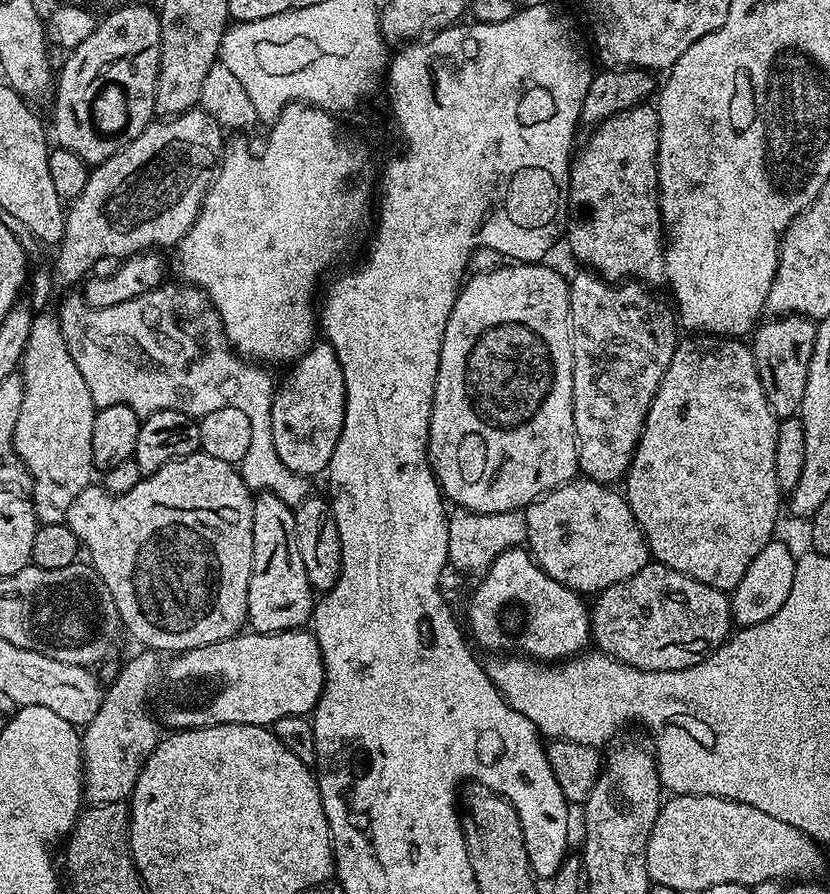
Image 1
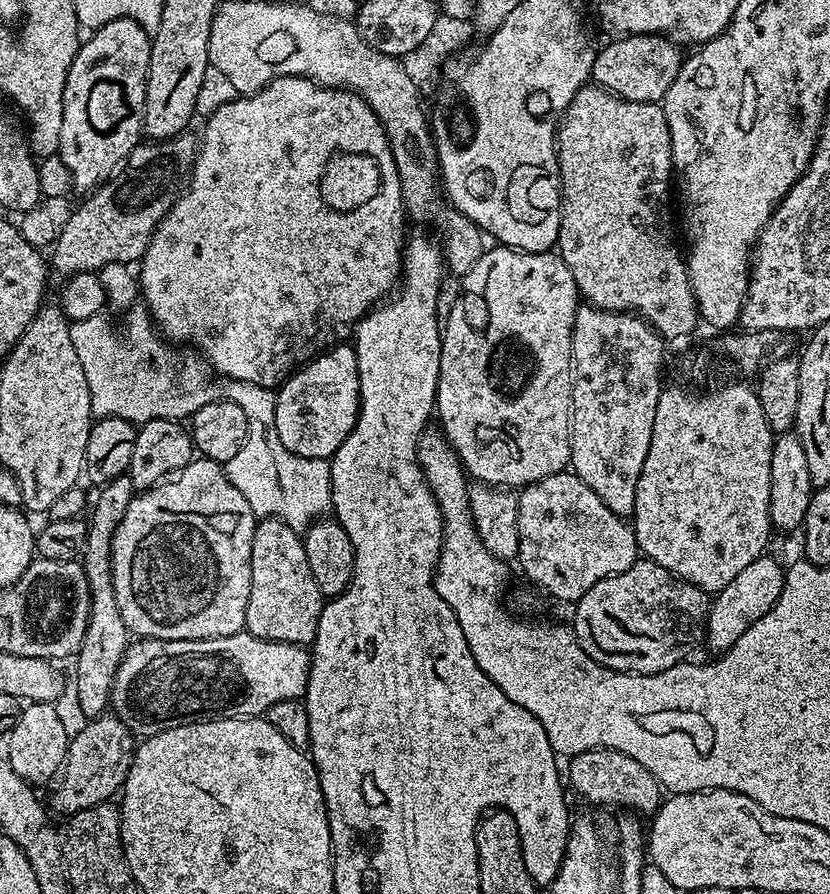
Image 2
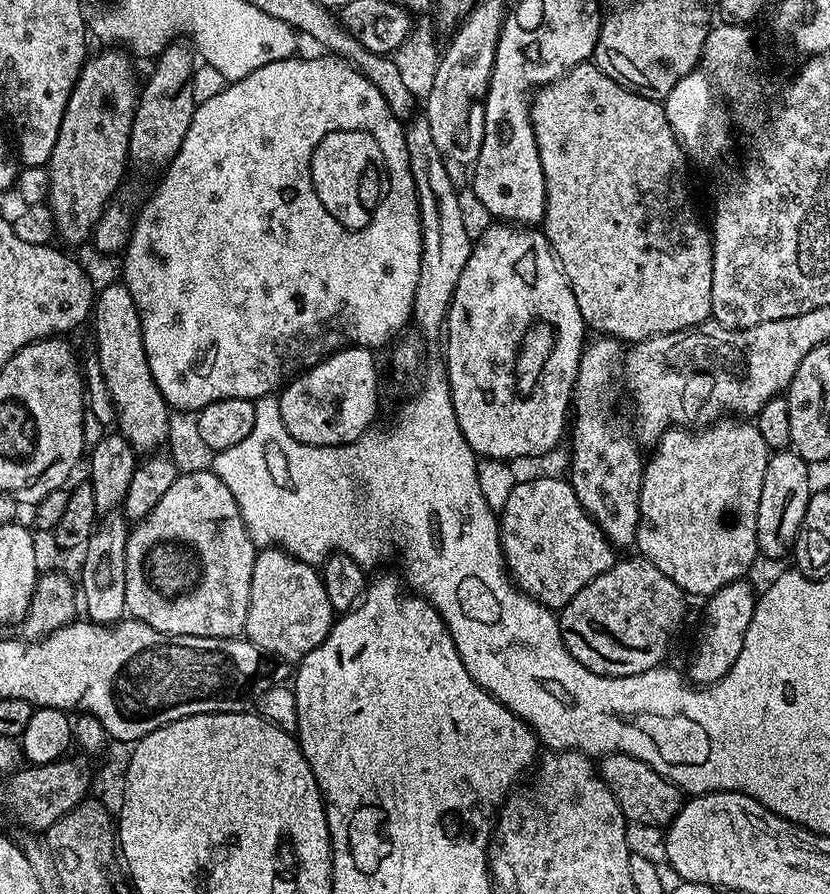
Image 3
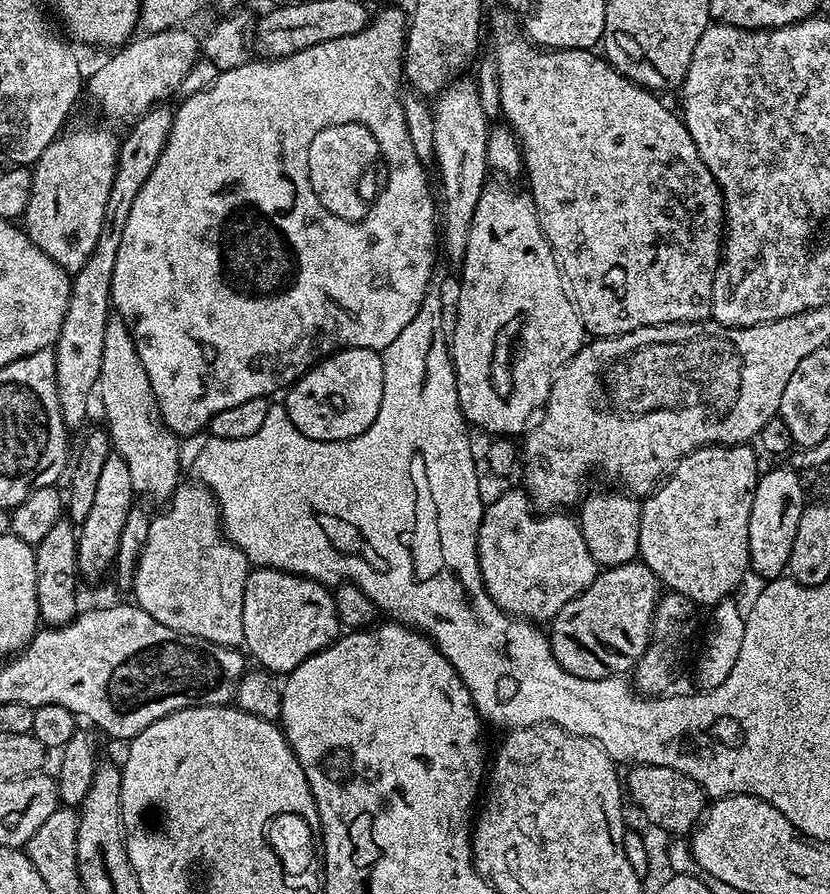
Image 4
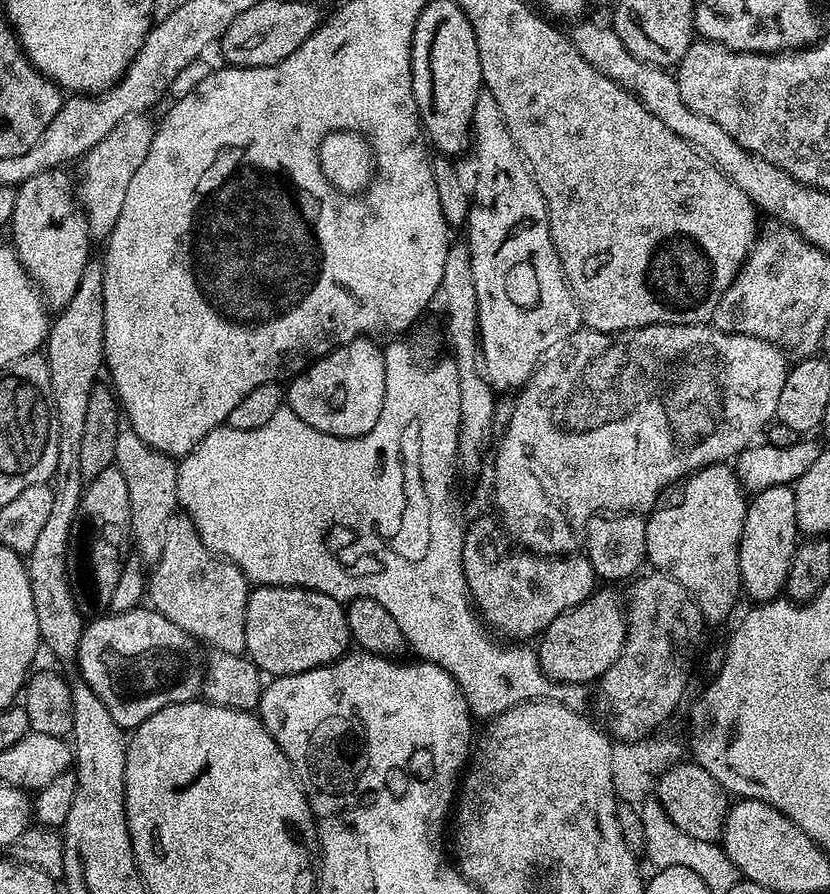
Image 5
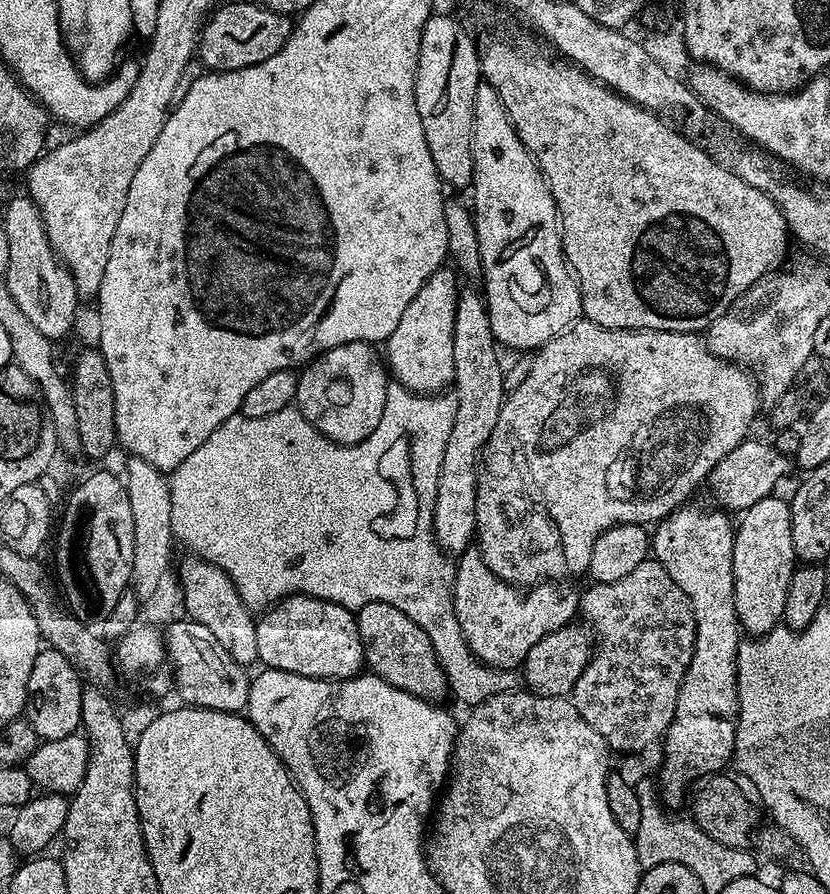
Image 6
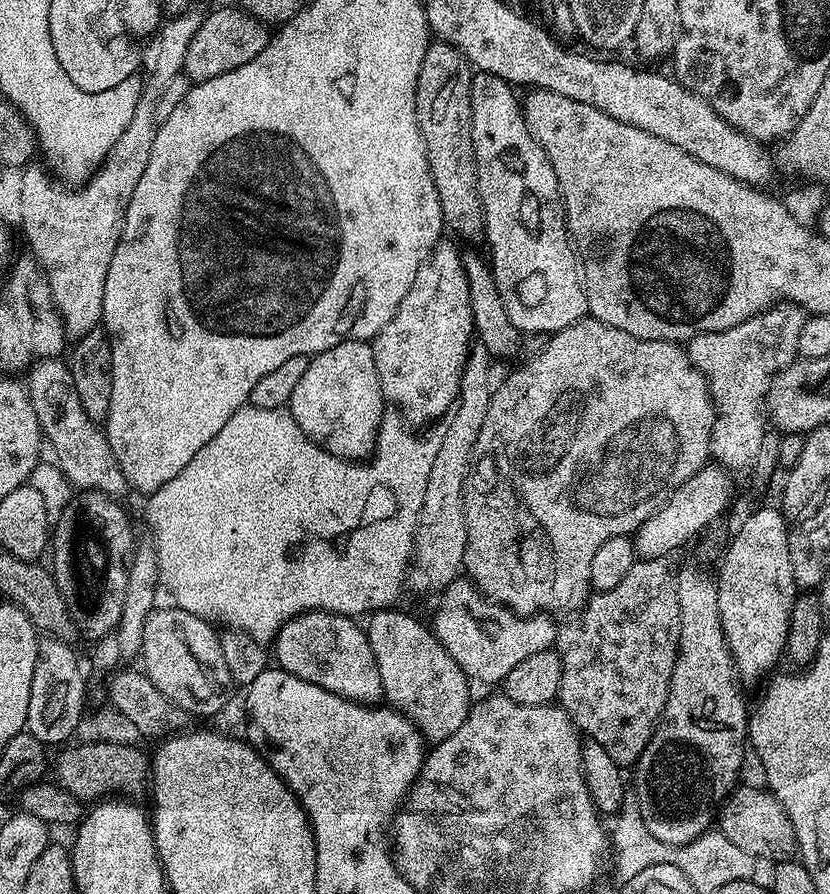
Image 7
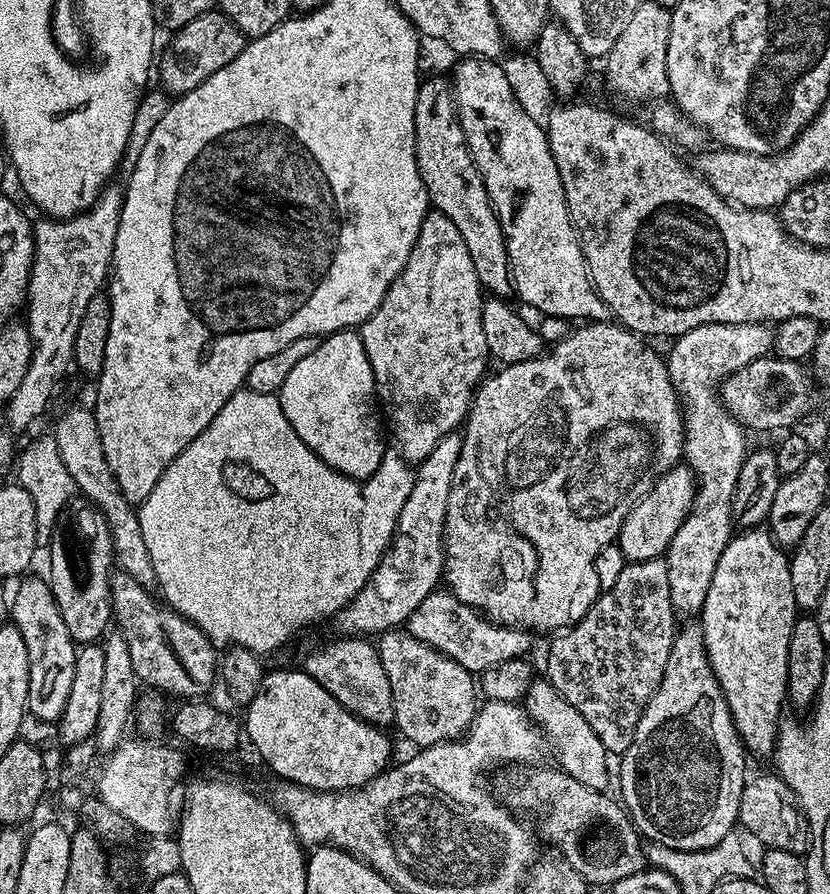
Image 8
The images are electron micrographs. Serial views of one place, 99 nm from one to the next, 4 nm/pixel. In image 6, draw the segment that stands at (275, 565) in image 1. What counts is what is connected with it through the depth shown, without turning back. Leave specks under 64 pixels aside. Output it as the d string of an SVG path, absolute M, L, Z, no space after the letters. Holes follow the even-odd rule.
M286 596L278 604L256 620L258 634L257 661L264 668L286 670L290 674L302 674L319 680L351 680L365 667L362 638L358 634L358 622L353 609L344 608L334 602L319 600L313 596Z

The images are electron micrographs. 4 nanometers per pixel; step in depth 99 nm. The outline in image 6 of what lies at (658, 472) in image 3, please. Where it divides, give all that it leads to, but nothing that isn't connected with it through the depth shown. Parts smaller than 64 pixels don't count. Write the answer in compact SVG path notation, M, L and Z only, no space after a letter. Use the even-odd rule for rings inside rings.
M685 503L659 521L650 536L651 555L678 582L682 594L688 596L696 623L690 666L678 690L674 718L662 737L664 761L661 759L658 764L658 796L672 810L683 800L685 803L693 785L705 776L723 773L727 764L729 767L734 756L738 708L736 655L742 629L734 610L734 524L728 521L727 511L692 503Z

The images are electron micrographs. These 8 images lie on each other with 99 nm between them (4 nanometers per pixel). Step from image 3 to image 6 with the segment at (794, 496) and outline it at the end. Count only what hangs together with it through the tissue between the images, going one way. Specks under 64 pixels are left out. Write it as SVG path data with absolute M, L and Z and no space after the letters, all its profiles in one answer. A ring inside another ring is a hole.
M773 494L754 502L739 517L732 541L734 554L734 610L741 629L749 637L765 636L771 628L783 621L786 606L786 590L790 586L792 572L798 567L794 554L794 542L790 538L792 510L787 499L779 500Z

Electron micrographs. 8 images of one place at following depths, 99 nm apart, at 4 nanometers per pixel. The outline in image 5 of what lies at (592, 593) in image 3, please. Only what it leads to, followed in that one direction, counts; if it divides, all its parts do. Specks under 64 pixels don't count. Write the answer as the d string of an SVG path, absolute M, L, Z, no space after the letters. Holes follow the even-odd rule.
M600 586L586 602L568 608L539 637L538 655L540 668L548 675L549 680L558 684L591 685L599 681L610 666L622 654L624 639L628 633L626 619L626 600L615 592L615 587ZM592 680L592 681L591 681Z

